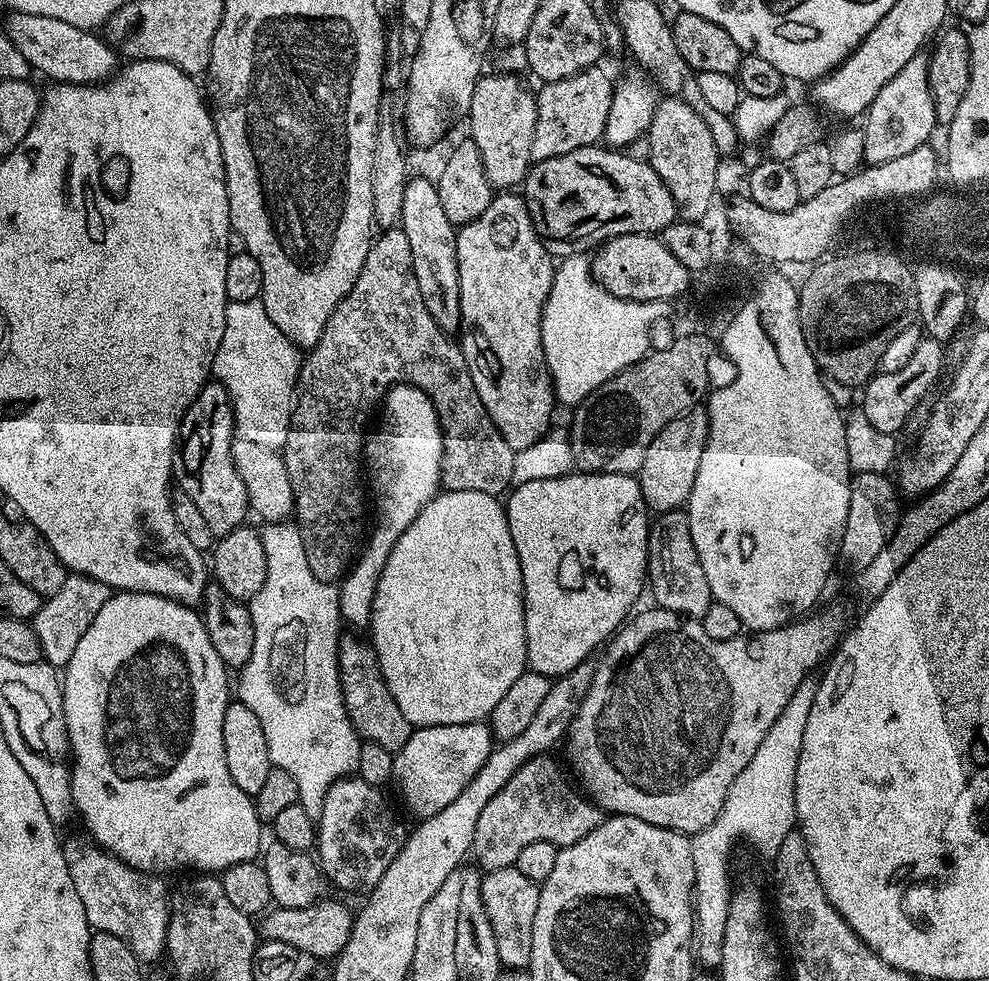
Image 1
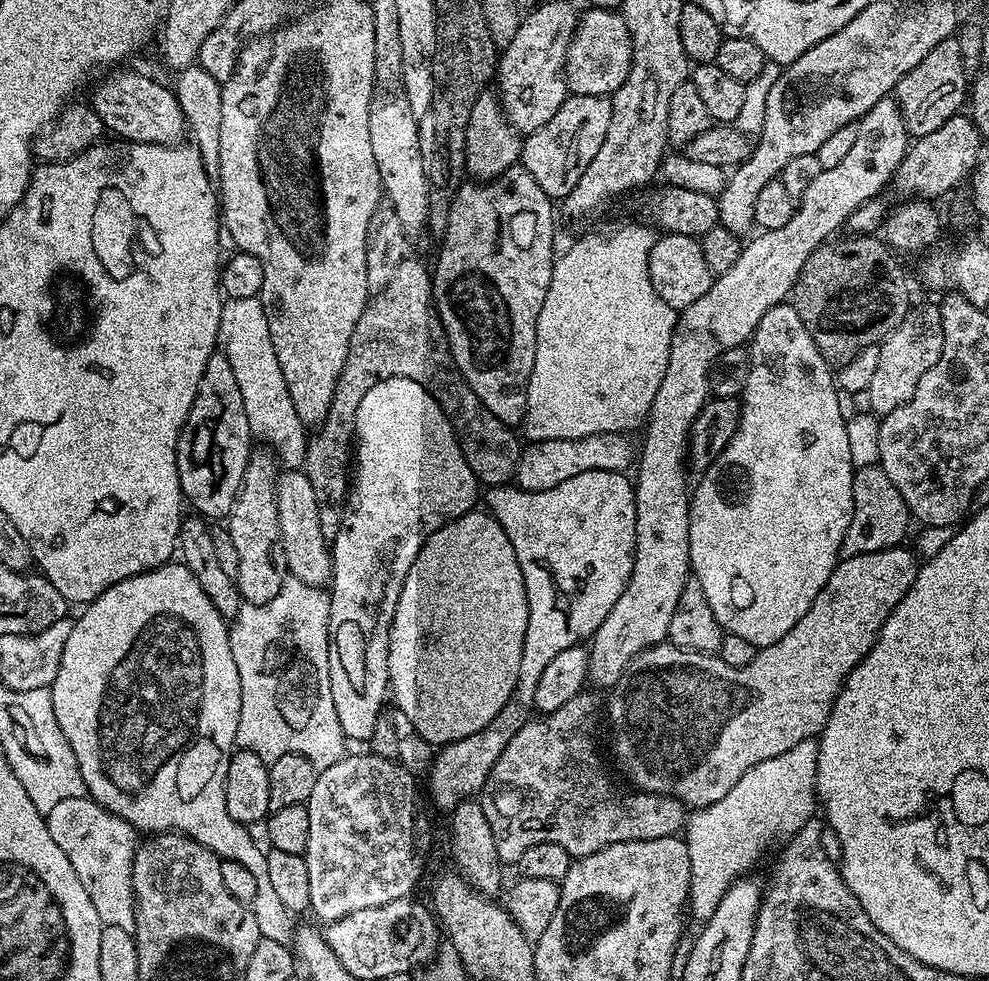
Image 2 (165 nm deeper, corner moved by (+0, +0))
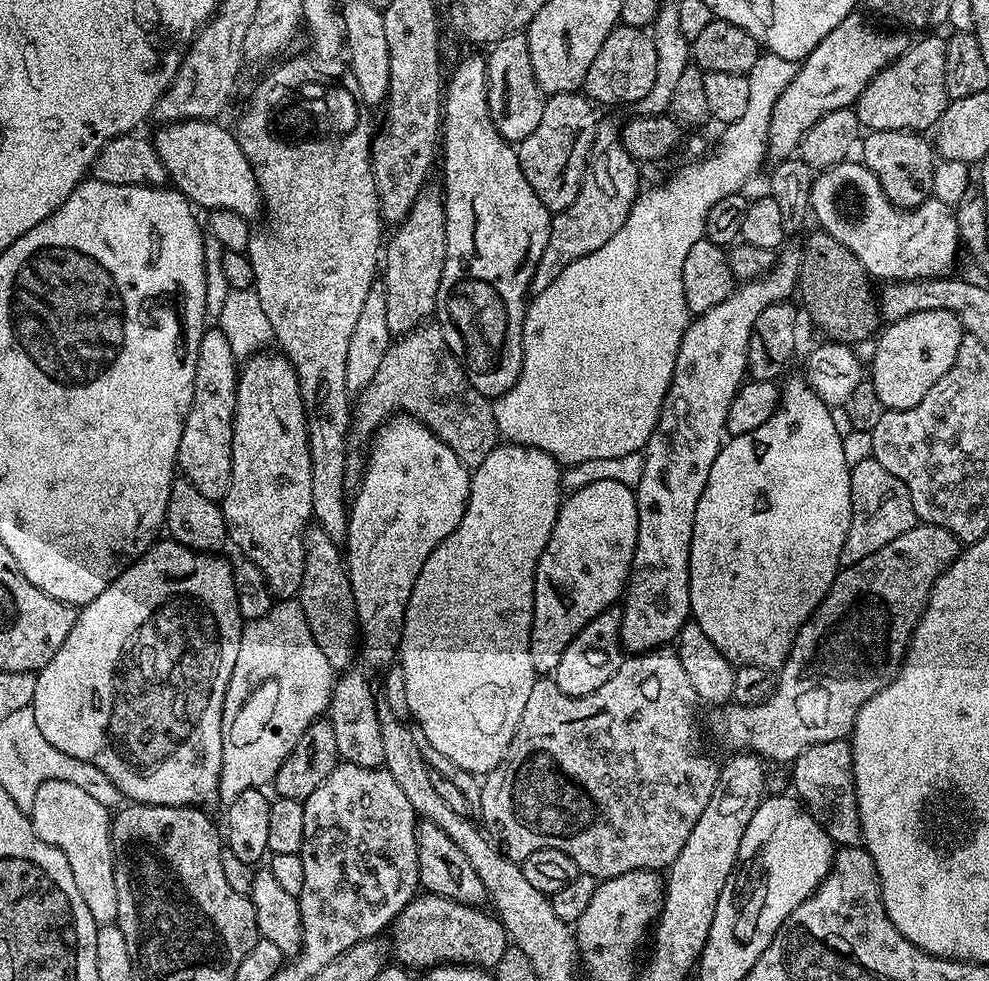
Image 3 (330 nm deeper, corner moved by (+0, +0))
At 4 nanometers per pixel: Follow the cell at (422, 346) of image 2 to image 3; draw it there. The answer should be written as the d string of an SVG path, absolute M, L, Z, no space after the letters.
M425 322L413 332L403 333L399 338L393 339L389 344L378 372L374 374L372 381L361 390L355 397L350 408L350 419L348 422L348 450L344 453L346 466L344 467L344 491L348 494L355 494L364 481L364 466L366 463L365 448L375 429L379 428L389 416L393 414L407 414L415 416L416 419L432 431L435 436L464 463L465 468L471 470L477 468L498 446L498 433L494 422L493 401L483 396L468 380L464 373L464 365L456 359L456 355L448 349L444 335L439 326L432 322Z

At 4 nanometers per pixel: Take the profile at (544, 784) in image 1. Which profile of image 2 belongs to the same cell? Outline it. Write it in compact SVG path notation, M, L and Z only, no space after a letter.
M591 691L580 692L570 698L566 706L558 706L558 710L525 720L505 742L504 749L499 749L494 770L490 770L478 799L486 814L486 822L490 822L490 830L494 830L498 858L505 865L515 865L530 846L539 846L541 842L555 842L573 858L579 858L606 850L606 846L614 846L614 842L675 836L686 823L686 809L679 800L653 792L627 792L612 781L596 745L596 727L600 720L602 724L602 700Z

